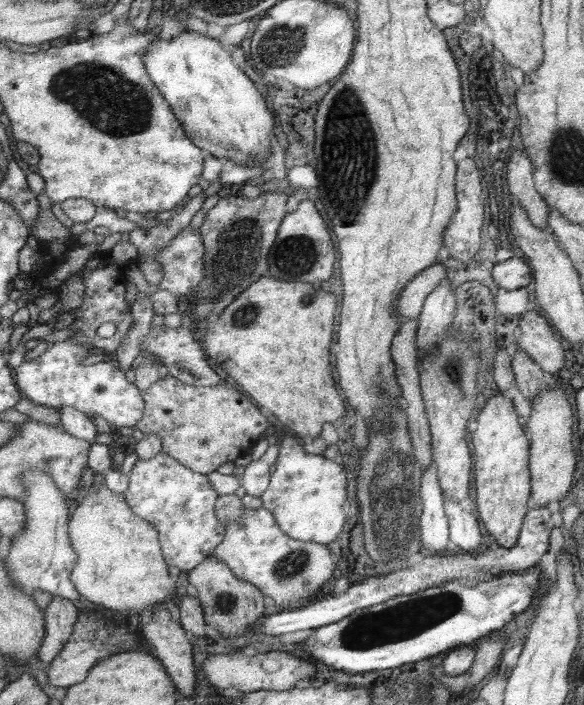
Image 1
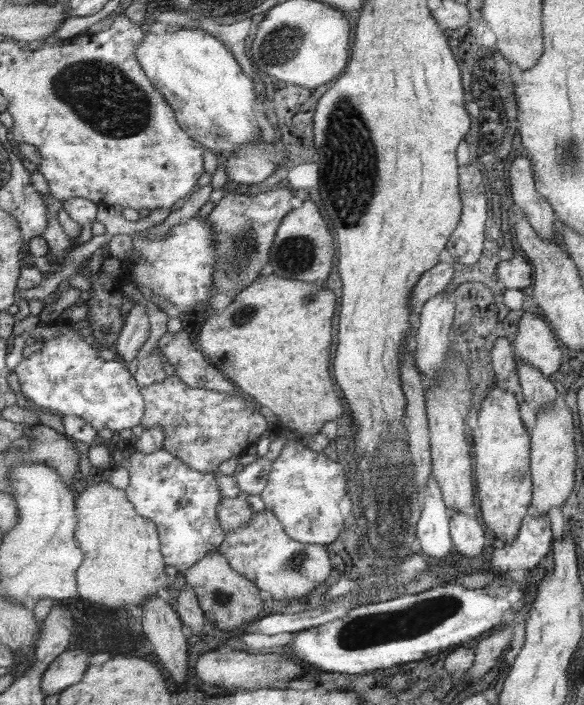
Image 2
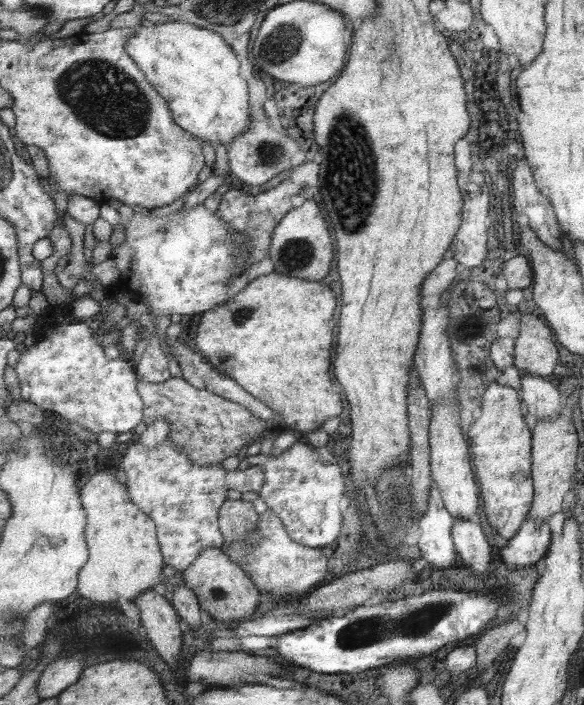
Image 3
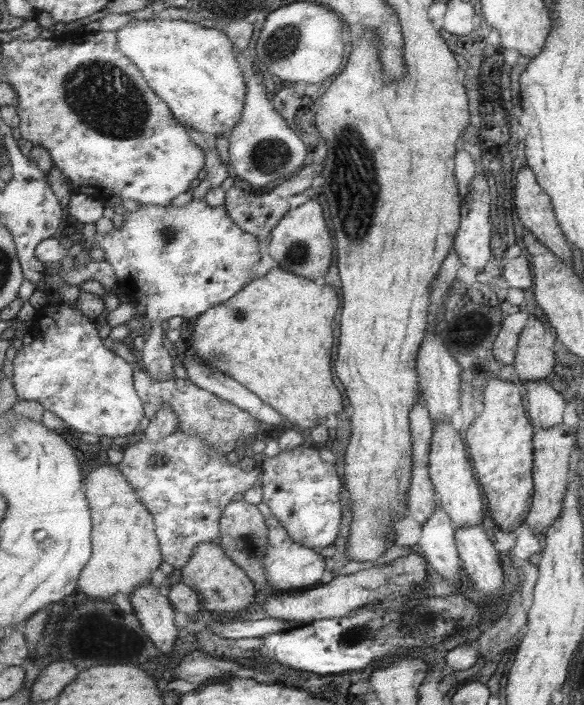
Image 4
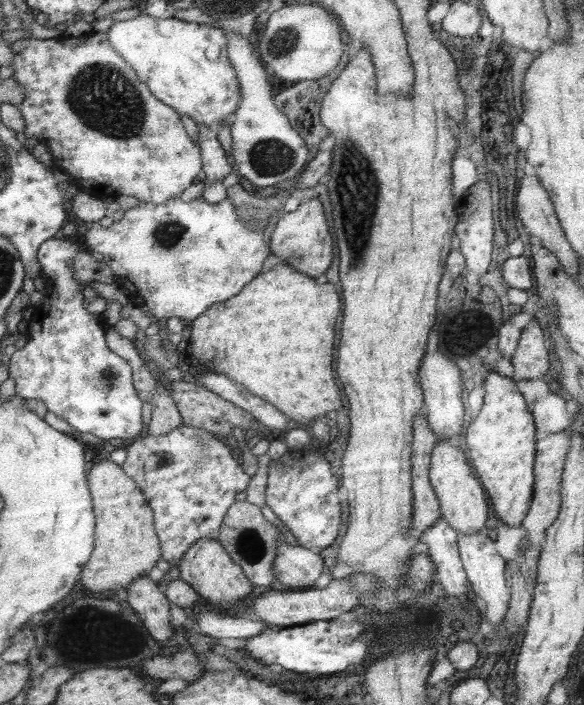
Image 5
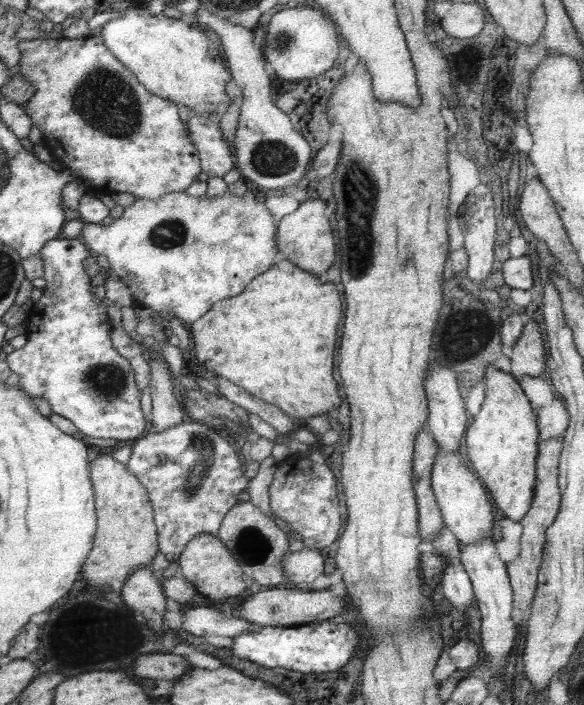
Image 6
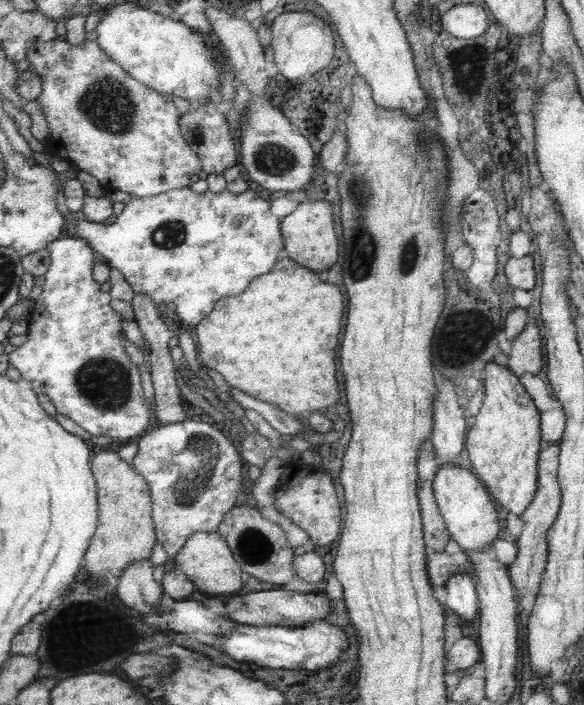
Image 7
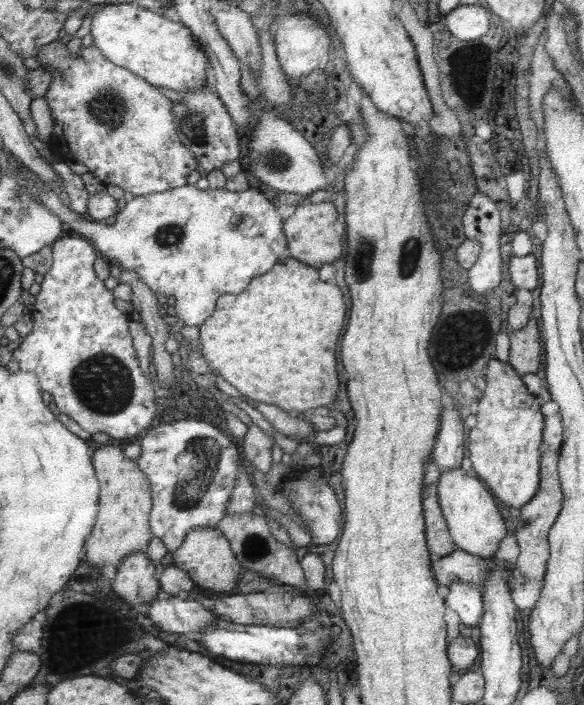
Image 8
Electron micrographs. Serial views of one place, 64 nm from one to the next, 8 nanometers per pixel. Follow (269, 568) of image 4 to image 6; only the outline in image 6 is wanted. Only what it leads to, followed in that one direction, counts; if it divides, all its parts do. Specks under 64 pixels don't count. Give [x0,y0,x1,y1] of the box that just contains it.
[283,548,325,584]

